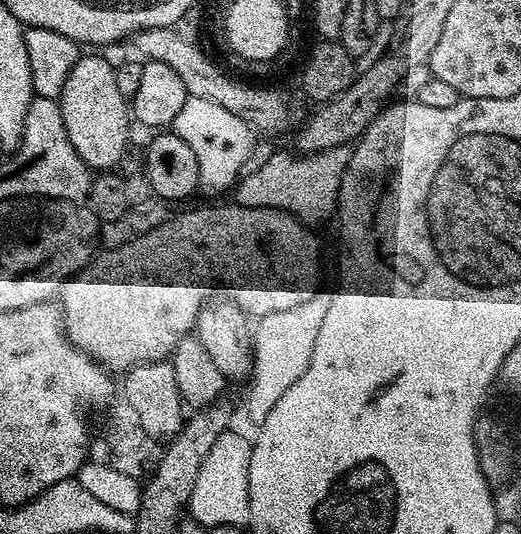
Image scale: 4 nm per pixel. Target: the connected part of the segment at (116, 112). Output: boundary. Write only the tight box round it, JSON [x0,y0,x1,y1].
[59,55,131,170]

